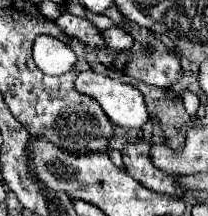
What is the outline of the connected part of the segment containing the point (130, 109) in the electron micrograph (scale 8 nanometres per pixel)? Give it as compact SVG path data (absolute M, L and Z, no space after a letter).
M93 70L79 72L75 90L99 102L107 118L123 128L141 128L147 122L143 96L131 84L123 84Z

